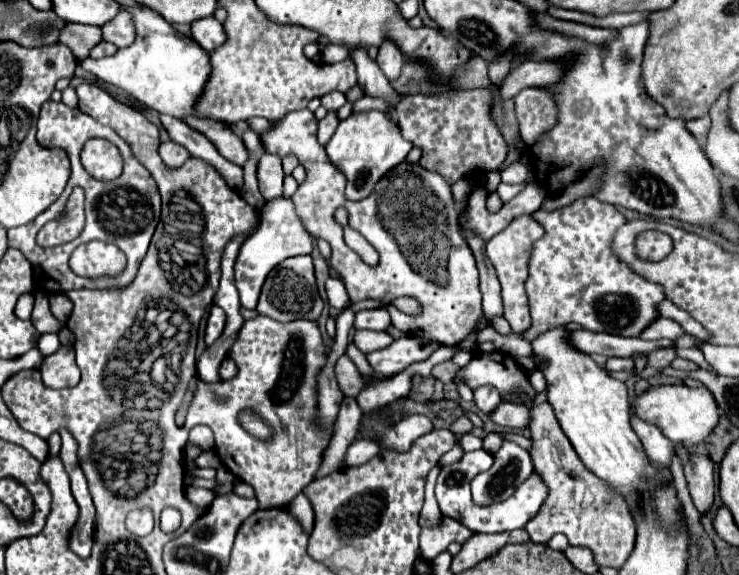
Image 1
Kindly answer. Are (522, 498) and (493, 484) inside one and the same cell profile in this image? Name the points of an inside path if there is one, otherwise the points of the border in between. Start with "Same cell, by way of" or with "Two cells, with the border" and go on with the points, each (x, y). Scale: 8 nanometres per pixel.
Two cells, with the border (490, 505), (510, 498), (515, 489), (523, 481), (526, 481), (526, 478)

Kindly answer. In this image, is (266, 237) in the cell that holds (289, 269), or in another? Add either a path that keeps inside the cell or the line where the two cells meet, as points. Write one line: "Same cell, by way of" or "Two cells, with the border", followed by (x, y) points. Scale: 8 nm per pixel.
Two cells, with the border (256, 309), (262, 286), (268, 274), (278, 264), (281, 264), (288, 258), (310, 255)

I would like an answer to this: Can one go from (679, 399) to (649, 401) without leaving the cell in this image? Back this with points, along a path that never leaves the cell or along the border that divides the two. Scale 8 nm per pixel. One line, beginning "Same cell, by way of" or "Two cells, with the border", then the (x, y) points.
Same cell, by way of (664, 397)

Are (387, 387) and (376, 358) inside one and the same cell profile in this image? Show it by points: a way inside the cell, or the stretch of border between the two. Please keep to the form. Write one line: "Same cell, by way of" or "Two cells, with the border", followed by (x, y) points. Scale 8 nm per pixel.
Two cells, with the border (377, 376), (389, 378), (399, 374), (414, 363), (426, 361), (441, 345)

